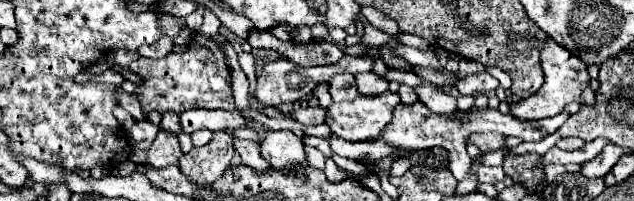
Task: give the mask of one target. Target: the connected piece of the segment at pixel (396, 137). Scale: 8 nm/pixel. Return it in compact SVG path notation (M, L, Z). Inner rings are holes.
M420 101L406 107L406 105L398 105L394 111L394 119L388 125L388 131L384 131L384 135L380 135L380 139L384 139L386 143L396 143L396 147L404 147L404 149L426 149L426 147L444 147L446 151L450 151L450 171L452 175L462 181L470 175L470 167L472 167L472 159L466 153L466 139L476 133L476 131L494 131L494 133L502 133L502 135L512 135L518 137L522 141L542 141L546 135L554 133L566 119L570 117L570 113L562 111L560 115L554 115L552 119L540 119L536 123L522 123L516 117L510 115L502 115L500 111L494 109L482 109L478 113L466 115L464 119L456 119L456 113L448 113L448 115L436 115L432 113L426 105L422 105Z

